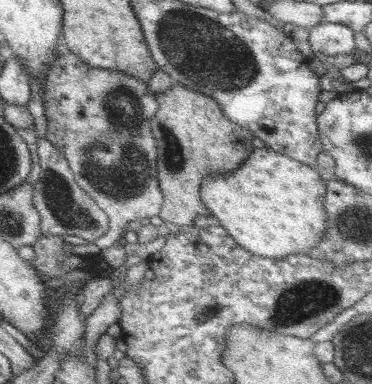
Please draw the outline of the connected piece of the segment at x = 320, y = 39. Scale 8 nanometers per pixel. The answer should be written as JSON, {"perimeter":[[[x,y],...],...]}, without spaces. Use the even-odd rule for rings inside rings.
{"perimeter":[[[321,22],[309,30],[309,44],[312,53],[320,51],[332,59],[355,49],[354,35],[356,32],[347,25]]]}

